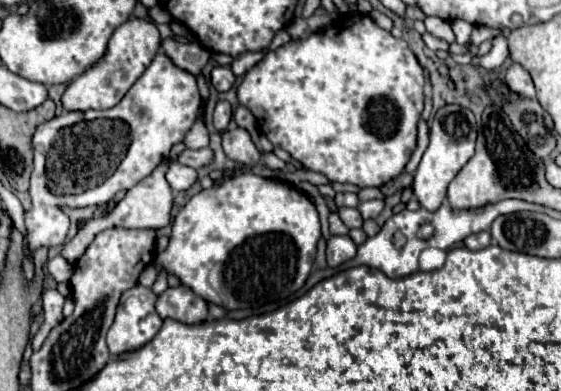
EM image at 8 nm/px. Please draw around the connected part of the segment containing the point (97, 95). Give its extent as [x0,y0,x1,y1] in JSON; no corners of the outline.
[63,18,161,110]

